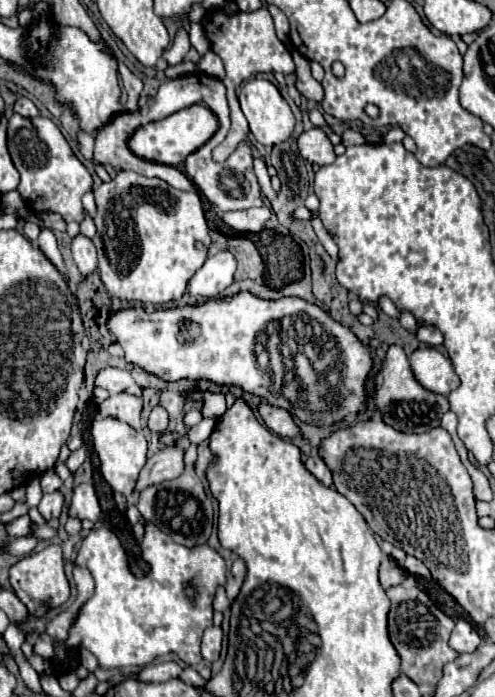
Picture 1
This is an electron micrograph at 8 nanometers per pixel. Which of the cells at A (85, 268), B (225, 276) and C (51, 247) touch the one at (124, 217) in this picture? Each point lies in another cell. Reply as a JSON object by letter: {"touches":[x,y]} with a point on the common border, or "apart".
{"A":{"touches":[96,255]},"B":{"touches":[196,270]},"C":"apart"}

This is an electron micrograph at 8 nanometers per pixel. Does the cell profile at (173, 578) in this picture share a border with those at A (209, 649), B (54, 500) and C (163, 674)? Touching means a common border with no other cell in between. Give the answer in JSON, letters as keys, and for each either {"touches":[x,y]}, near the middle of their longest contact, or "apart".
{"A":{"touches":[200,642]},"B":"apart","C":{"touches":[148,664]}}

